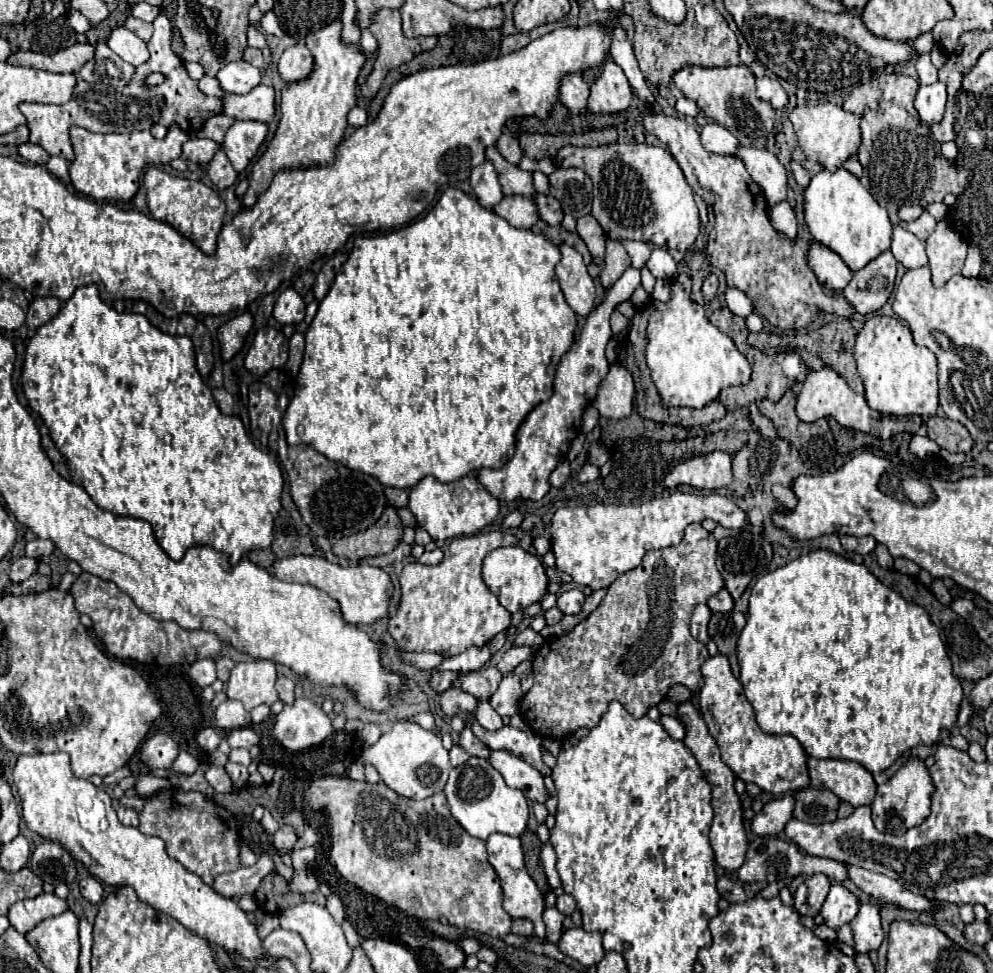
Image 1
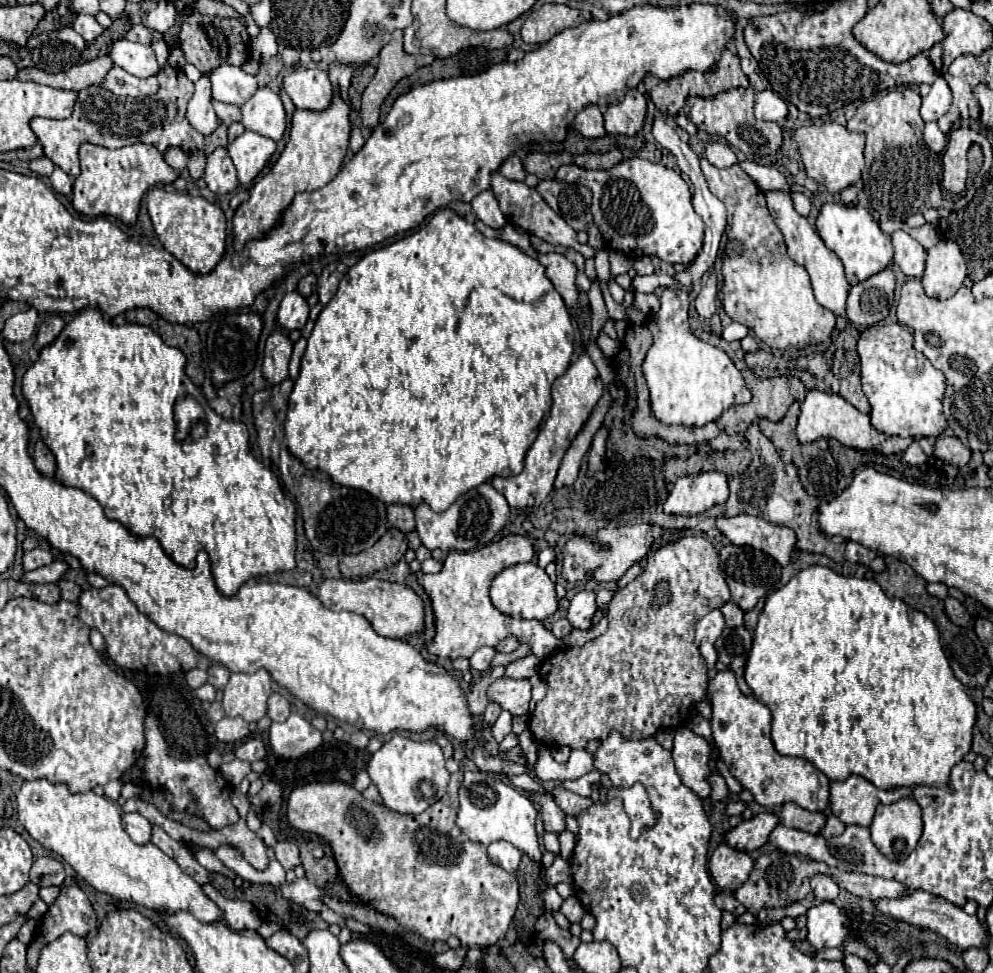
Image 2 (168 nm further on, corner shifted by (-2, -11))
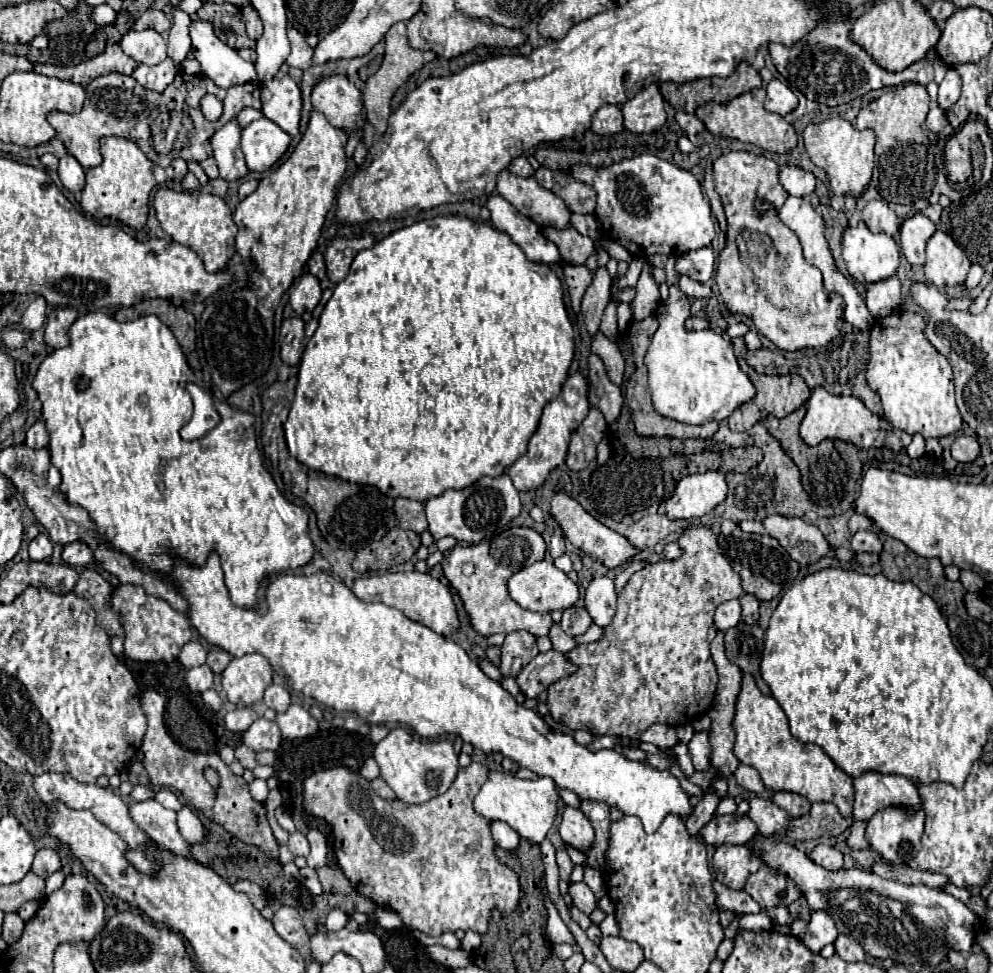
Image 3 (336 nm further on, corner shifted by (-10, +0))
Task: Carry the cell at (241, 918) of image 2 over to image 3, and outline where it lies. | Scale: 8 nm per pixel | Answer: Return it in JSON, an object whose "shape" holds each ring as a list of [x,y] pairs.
{"shape":[[[157,800],[133,802],[129,808],[133,822],[151,836],[155,844],[169,850],[175,856],[191,858],[189,844],[181,838],[177,830],[177,814],[173,810],[163,808]]]}

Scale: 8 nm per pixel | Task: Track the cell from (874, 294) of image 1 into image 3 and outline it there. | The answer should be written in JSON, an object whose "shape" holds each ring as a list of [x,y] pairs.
{"shape":[[[889,276],[885,280],[873,282],[865,290],[865,302],[875,318],[883,318],[895,314],[901,300],[901,282],[897,276]]]}

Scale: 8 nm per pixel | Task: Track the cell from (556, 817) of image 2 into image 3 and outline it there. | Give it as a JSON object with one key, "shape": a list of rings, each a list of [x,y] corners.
{"shape":[[[573,806],[563,808],[559,834],[561,834],[563,842],[571,844],[577,850],[583,850],[583,848],[591,846],[593,844],[593,836],[595,836],[589,820],[585,818],[585,814],[579,808],[573,808]]]}

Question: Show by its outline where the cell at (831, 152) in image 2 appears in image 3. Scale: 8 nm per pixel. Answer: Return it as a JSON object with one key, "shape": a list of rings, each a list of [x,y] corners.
{"shape":[[[831,118],[821,124],[809,124],[803,132],[805,148],[811,162],[825,170],[829,178],[829,188],[835,196],[853,194],[861,196],[861,192],[869,186],[871,172],[874,168],[874,147],[876,143],[873,130],[857,130],[843,118]]]}

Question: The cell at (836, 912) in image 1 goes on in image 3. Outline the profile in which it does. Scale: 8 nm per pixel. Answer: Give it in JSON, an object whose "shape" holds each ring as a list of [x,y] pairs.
{"shape":[[[817,910],[817,912],[811,914],[809,928],[807,928],[807,934],[803,938],[803,944],[811,952],[819,952],[823,946],[833,944],[835,938],[837,938],[837,934],[839,934],[839,930],[837,930],[835,920],[827,912]]]}

